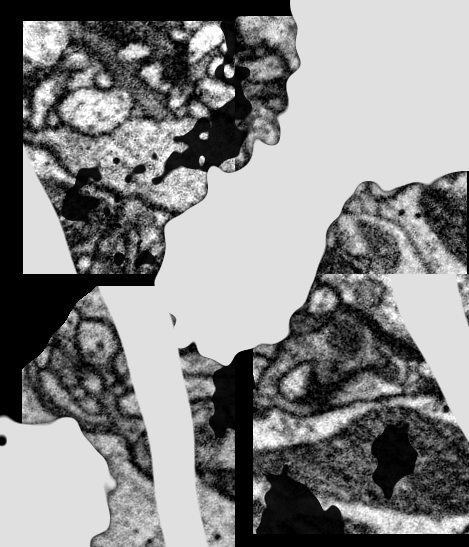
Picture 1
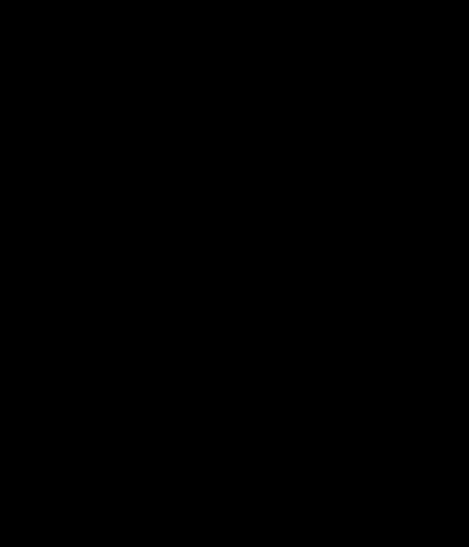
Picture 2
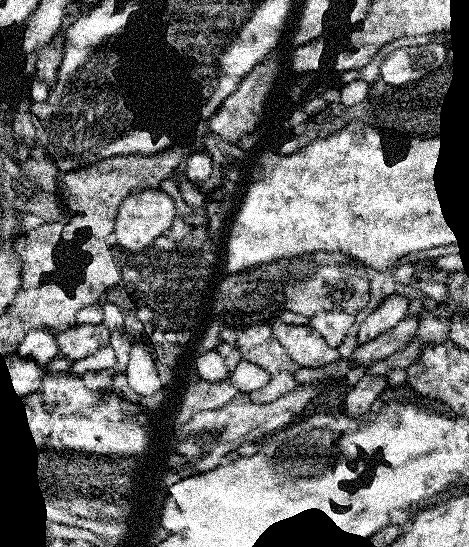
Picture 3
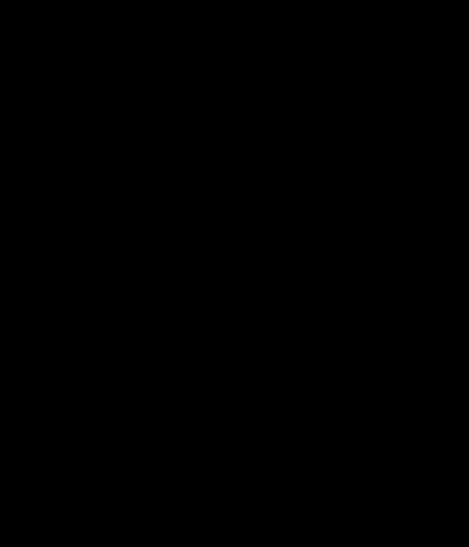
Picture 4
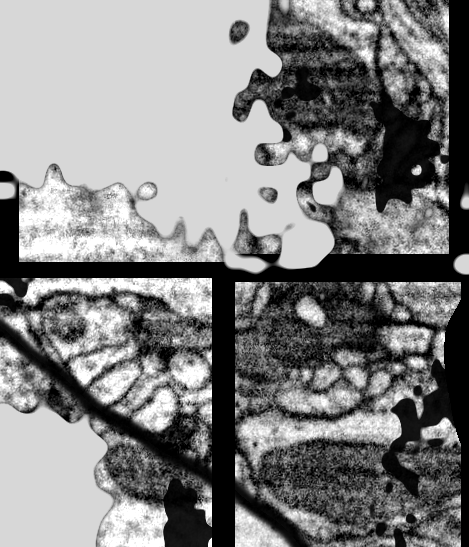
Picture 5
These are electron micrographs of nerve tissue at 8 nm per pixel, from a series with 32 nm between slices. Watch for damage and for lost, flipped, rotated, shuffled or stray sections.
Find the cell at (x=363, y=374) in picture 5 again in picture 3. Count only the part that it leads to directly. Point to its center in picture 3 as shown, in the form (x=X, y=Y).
(x=143, y=373)

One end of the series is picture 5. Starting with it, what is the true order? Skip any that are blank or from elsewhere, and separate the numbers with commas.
5, 1, 3

